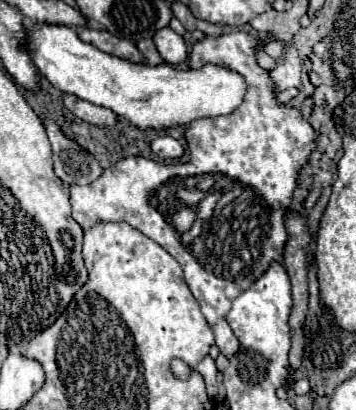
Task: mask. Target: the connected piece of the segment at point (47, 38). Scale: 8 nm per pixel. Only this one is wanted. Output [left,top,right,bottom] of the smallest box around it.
[25,23,245,129]

